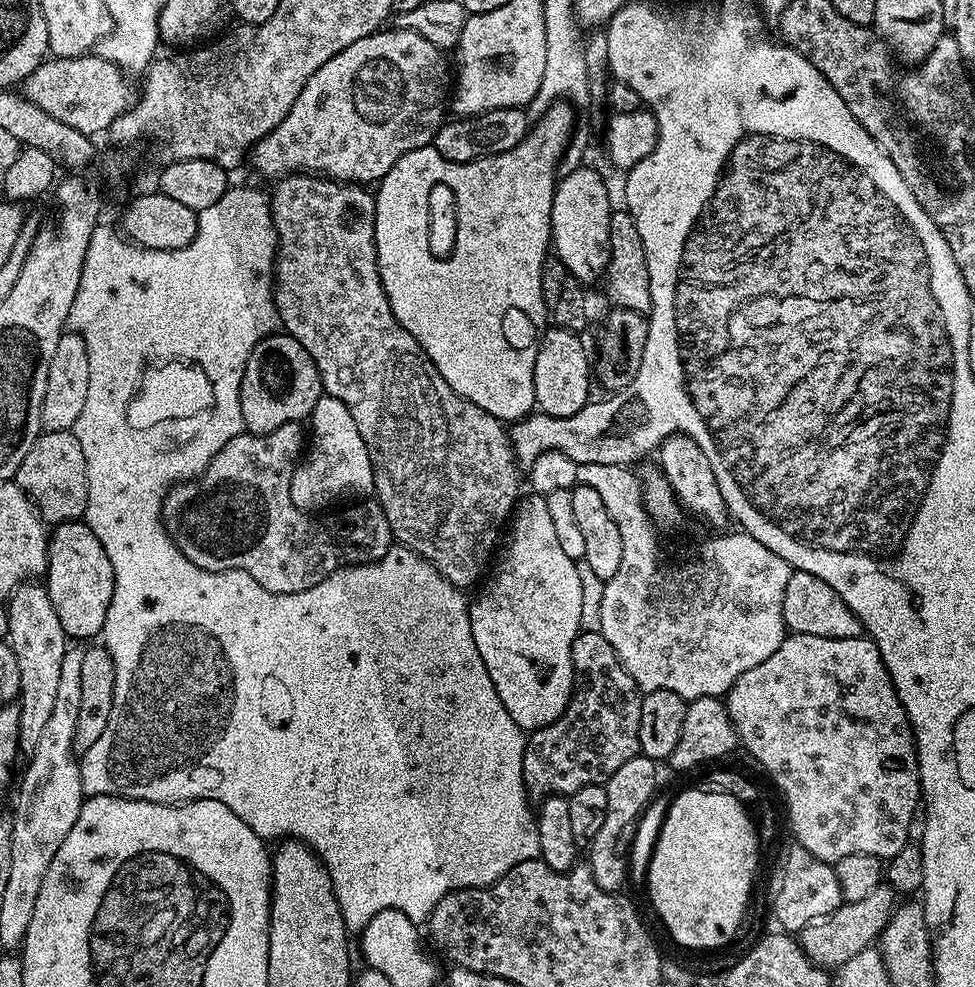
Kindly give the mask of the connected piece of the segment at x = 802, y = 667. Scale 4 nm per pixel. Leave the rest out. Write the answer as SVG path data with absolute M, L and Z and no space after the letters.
M797 632L785 635L782 646L778 646L778 650L774 650L766 662L758 662L754 670L746 670L746 674L734 682L732 689L726 693L726 703L742 748L764 767L765 774L784 795L784 804L788 807L788 824L796 835L795 843L810 850L814 858L834 866L846 858L846 854L874 854L879 860L887 862L891 856L898 854L898 850L902 850L902 846L909 844L910 818L914 808L922 804L916 740L912 736L912 724L908 721L906 710L894 690L894 682L882 662L882 654L873 640L863 635L854 638L818 638L814 634Z

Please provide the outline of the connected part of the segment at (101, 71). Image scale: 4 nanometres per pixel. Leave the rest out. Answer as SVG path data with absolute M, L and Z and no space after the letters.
M99 54L87 56L57 56L46 58L38 67L22 82L22 95L34 106L42 106L46 114L58 118L58 122L66 122L66 126L74 126L82 134L93 138L98 134L107 133L108 127L117 120L120 115L127 112L134 100L134 88L128 85L129 77L124 69L119 68L114 62L102 58Z

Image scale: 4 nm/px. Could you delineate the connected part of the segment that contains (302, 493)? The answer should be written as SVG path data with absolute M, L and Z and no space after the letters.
M324 394L314 406L310 417L310 439L306 451L296 465L290 482L292 505L302 508L309 514L316 514L319 508L331 509L335 500L343 496L360 496L373 491L372 463L370 454L366 454L366 442L350 418L350 410L338 398Z

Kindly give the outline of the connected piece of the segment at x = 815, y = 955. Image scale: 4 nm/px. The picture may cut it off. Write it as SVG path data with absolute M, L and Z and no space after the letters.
M880 883L878 890L873 890L867 898L859 902L841 903L830 914L822 918L814 918L806 927L800 929L798 939L804 948L805 954L812 959L819 968L838 970L854 954L873 947L879 941L880 932L886 922L892 917L892 910L898 903L897 893L888 887L887 883Z

